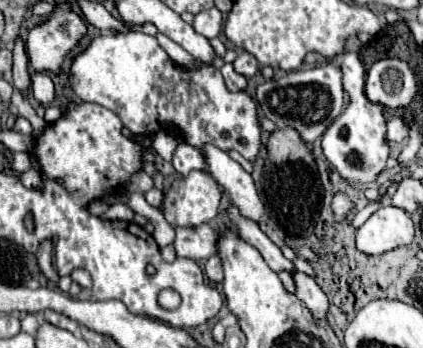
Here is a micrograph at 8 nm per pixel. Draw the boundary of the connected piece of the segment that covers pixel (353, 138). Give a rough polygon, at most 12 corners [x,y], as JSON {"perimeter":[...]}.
{"perimeter":[[357,53],[341,55],[351,105],[325,131],[347,181],[375,181],[389,157],[385,117],[365,97]]}

